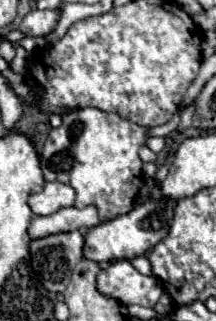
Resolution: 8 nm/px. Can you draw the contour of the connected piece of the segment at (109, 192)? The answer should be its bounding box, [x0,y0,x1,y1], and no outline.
[40,109,148,221]

